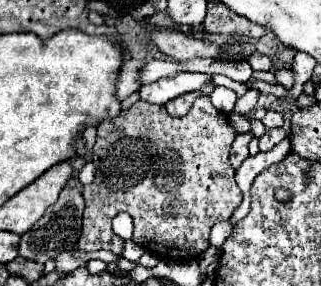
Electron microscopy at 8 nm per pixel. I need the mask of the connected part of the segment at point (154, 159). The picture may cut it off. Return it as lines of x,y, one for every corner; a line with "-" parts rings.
199,97
195,101
195,105
191,107
191,111
185,115
185,117
169,117
165,107
163,105
149,105
149,103
143,103
143,101
137,101
131,109
127,111
121,111
117,119
113,121
103,121
99,127
97,127
97,141
95,141
95,147
93,147
93,163
97,167
95,171
95,181
85,185
83,187
83,197
85,197
85,215
83,215
83,229
81,229
81,239
79,239
79,249
81,251
97,251
97,249
107,249
115,255
121,255
123,253
123,247
125,247
125,241
121,237
117,237
111,229
111,219
121,213
121,211
127,211
131,217
133,217
133,225
135,225
135,231
133,231
133,241
149,251
161,251
157,253
161,259
195,259
199,257
207,247
209,247
209,231
215,223
219,221
225,221
231,217
231,213
235,211
235,207
243,201
243,193
241,189
237,187
235,183
235,169
231,167
229,163
229,151
231,151
231,143
235,141
237,133
233,131
233,127
227,123
227,117
223,113
219,113
209,97

